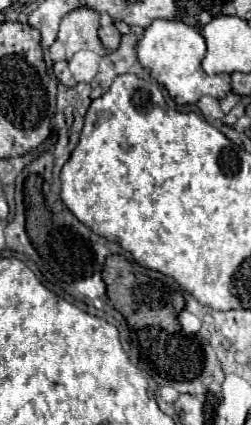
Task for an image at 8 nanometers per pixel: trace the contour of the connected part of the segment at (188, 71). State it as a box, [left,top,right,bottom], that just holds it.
[136,19,230,103]

